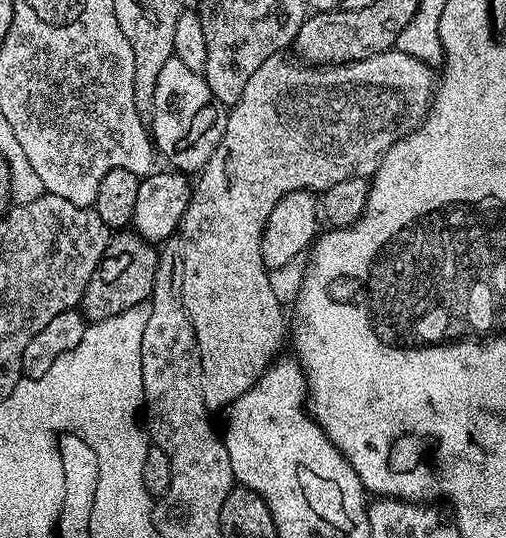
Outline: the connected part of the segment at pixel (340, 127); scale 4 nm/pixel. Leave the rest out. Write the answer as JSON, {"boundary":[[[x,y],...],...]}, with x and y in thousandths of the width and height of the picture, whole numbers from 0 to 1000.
{"boundary":[[[785,91],[761,93],[755,100],[721,108],[709,115],[682,115],[676,123],[607,126],[587,113],[581,115],[571,115],[565,104],[547,100],[530,112],[522,112],[522,119],[514,119],[514,126],[506,126],[506,134],[498,134],[490,156],[482,156],[482,178],[474,178],[474,186],[464,197],[453,199],[443,253],[435,260],[427,283],[419,283],[411,305],[399,310],[389,325],[389,331],[393,329],[391,338],[387,331],[379,346],[375,377],[356,414],[360,556],[364,558],[364,572],[375,589],[375,600],[383,612],[387,639],[391,641],[403,751],[417,766],[445,764],[474,736],[482,736],[482,729],[500,721],[514,706],[520,691],[532,684],[534,675],[551,664],[553,652],[549,649],[557,643],[557,626],[563,621],[567,626],[569,621],[569,591],[567,586],[565,591],[557,586],[561,565],[551,558],[549,545],[538,535],[534,509],[514,476],[514,446],[522,431],[522,416],[530,409],[530,401],[538,401],[538,387],[545,387],[545,379],[555,368],[569,364],[569,357],[585,357],[587,353],[634,357],[656,349],[656,342],[672,342],[676,335],[729,333],[747,318],[757,290],[775,275],[775,268],[783,268],[792,257],[826,240],[826,232],[842,221],[842,212],[850,206],[850,193],[858,188],[862,173],[860,132],[840,115],[832,115],[830,110],[802,102]]]}

